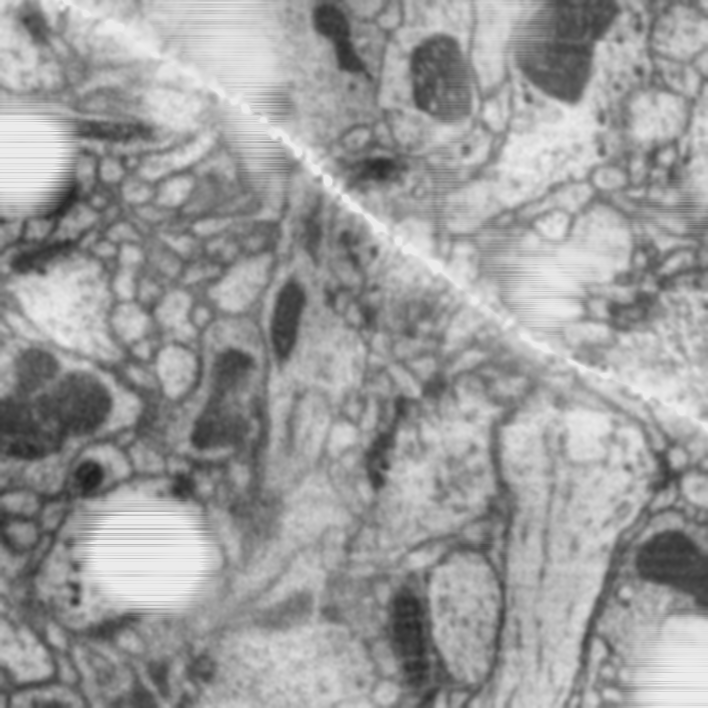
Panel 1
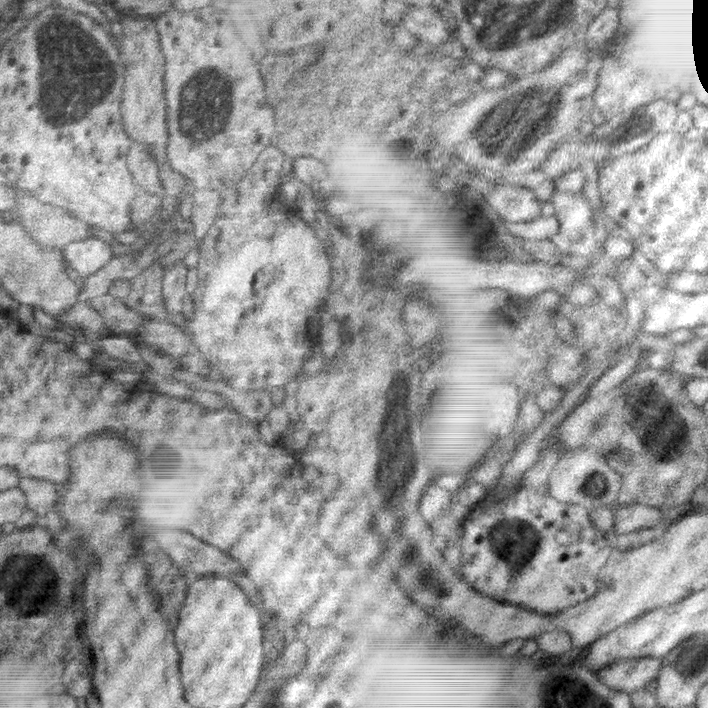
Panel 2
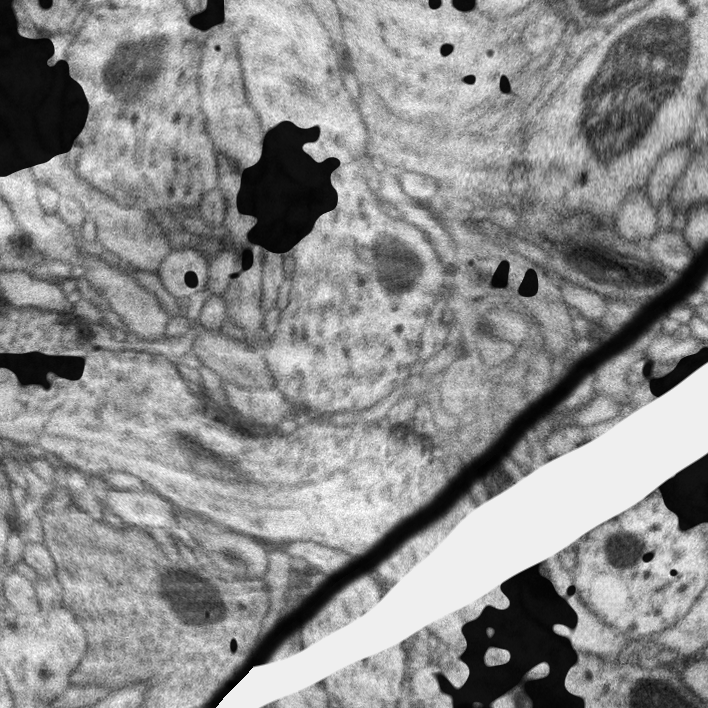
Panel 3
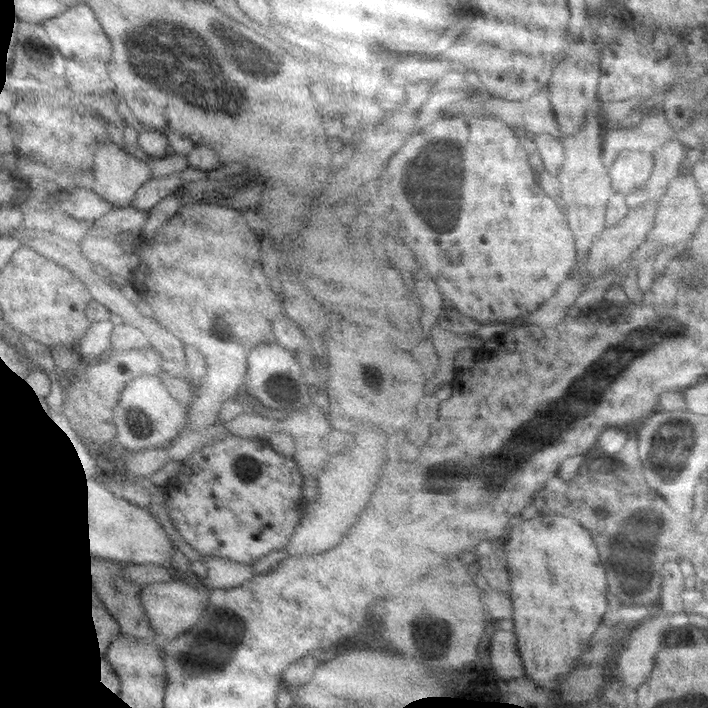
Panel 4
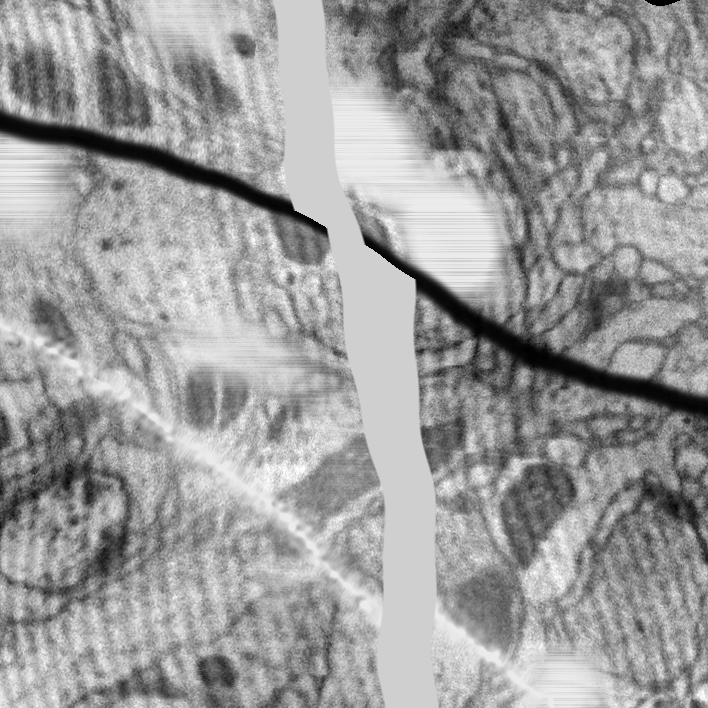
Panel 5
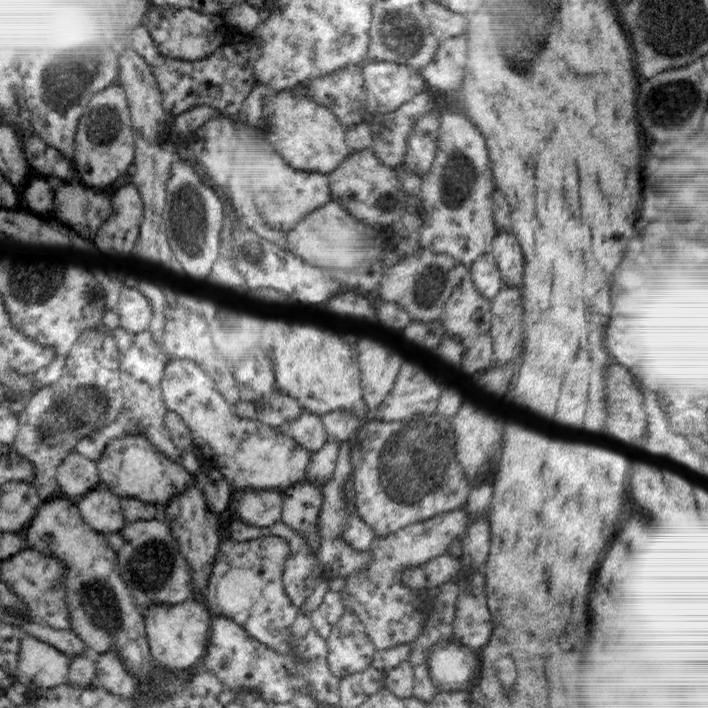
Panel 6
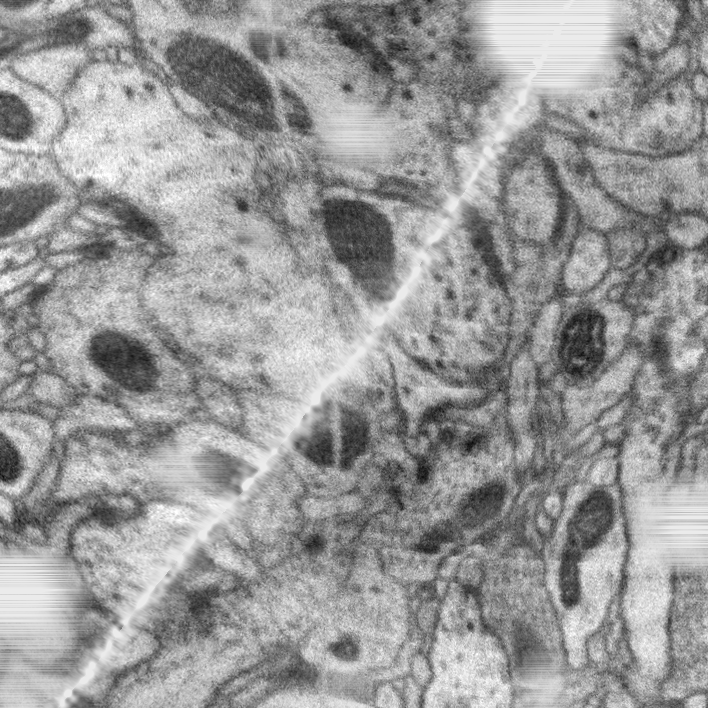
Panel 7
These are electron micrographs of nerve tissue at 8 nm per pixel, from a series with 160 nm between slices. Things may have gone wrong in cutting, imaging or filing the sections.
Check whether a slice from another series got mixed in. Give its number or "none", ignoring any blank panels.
6

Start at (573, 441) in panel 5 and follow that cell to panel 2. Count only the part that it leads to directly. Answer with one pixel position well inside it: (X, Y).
(2, 508)

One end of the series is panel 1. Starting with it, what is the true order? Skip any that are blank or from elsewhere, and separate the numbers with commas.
1, 2, 3, 4, 5, 7

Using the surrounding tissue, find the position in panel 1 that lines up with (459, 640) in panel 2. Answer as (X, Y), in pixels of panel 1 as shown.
(198, 647)

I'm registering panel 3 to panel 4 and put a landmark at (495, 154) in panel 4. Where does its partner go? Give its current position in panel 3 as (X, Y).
(327, 241)

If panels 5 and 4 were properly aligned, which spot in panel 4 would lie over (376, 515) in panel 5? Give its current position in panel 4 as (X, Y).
(572, 474)

